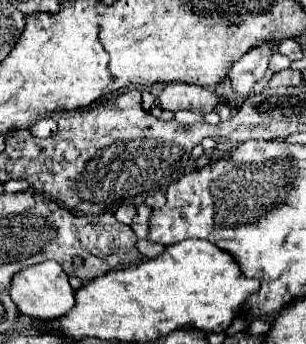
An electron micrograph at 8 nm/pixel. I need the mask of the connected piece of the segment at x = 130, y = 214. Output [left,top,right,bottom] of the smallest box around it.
[115,205,137,223]

